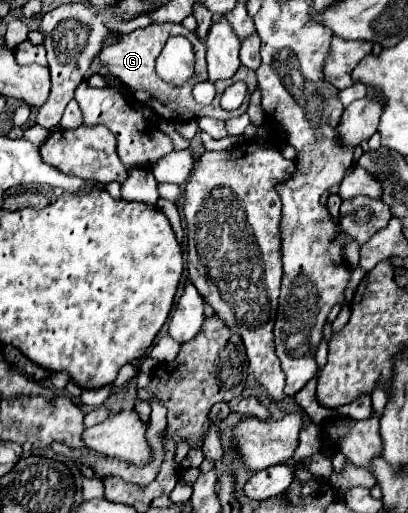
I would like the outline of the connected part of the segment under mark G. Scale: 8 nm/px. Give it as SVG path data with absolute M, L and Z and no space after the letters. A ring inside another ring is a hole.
M152 23L152 25L148 25L148 27L142 27L142 29L132 31L132 33L128 33L128 35L120 35L120 39L118 39L116 43L104 47L104 49L100 51L100 63L106 65L108 71L110 71L112 75L116 75L116 77L130 89L130 93L132 93L132 97L134 97L136 103L140 103L140 105L144 105L144 107L150 107L156 115L160 115L160 117L166 119L166 121L186 123L186 121L200 119L200 117L214 117L214 119L226 121L226 119L232 119L232 117L238 117L238 115L246 113L248 103L250 103L250 95L252 95L254 89L256 89L256 75L254 75L254 71L248 71L248 69L244 69L242 65L238 67L238 71L234 73L232 79L228 79L228 81L216 81L216 83L214 83L214 87L216 87L216 97L214 97L214 101L212 101L210 105L202 107L202 105L198 105L198 103L194 101L194 97L192 97L192 87L194 87L194 83L208 79L204 53L206 53L206 43L200 41L200 39L196 37L196 33L188 31L184 25L176 25L176 23ZM172 35L184 35L184 37L188 37L190 43L194 45L194 57L196 57L196 71L194 71L192 79L188 81L188 85L184 85L184 87L180 87L180 89L178 89L178 87L172 87L172 85L166 85L164 81L156 79L156 75L154 75L154 59L156 59L156 55L162 51L166 39L172 37ZM234 81L246 81L246 85L248 85L248 95L246 95L244 103L240 105L240 109L236 109L236 111L224 111L218 101L220 101L220 95L222 95L224 87L232 85Z

